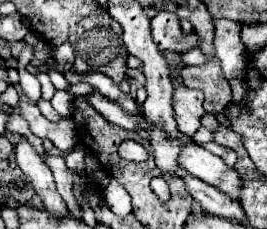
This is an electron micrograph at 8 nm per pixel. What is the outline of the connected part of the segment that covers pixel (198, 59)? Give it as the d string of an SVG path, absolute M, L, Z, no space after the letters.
M198 48L180 54L180 57L182 62L186 65L202 65L207 60L206 56L202 54Z

